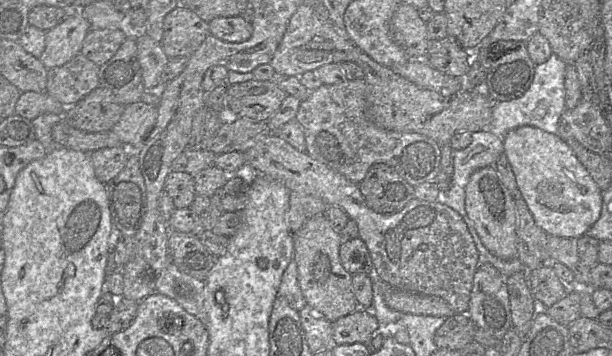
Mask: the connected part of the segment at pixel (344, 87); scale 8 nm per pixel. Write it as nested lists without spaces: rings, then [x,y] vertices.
[[[364,80],[322,84],[301,101],[295,119],[303,127],[306,153],[351,182],[361,183],[369,169],[378,163],[391,166],[414,187],[439,178],[441,147],[435,140],[419,133],[382,129],[367,118]]]

